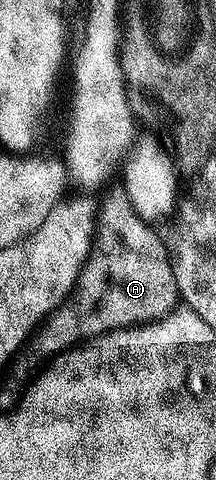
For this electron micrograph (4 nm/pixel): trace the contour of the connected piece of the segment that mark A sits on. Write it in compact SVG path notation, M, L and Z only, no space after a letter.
M117 187L117 189L111 189L112 188L109 188L107 190L107 192L109 191L108 197L101 199L100 210L95 210L92 248L88 251L88 259L80 269L80 274L78 275L76 284L72 286L72 291L68 294L66 300L44 318L42 324L35 330L34 336L31 338L30 345L33 345L42 356L48 357L47 359L55 358L57 355L67 354L68 350L75 349L91 341L94 337L102 337L106 333L112 333L115 329L130 329L133 327L147 326L147 321L156 321L159 317L166 316L175 305L178 305L180 292L176 286L176 280L174 279L169 246L166 244L166 241L163 241L163 239L155 233L154 230L156 229L153 228L151 224L141 220L139 215L135 213L135 209L131 206L130 199L127 197L123 188Z

